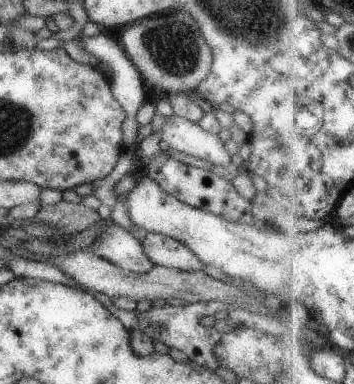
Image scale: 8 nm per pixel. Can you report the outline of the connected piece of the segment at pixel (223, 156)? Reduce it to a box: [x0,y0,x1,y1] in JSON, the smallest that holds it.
[161,115,231,166]

